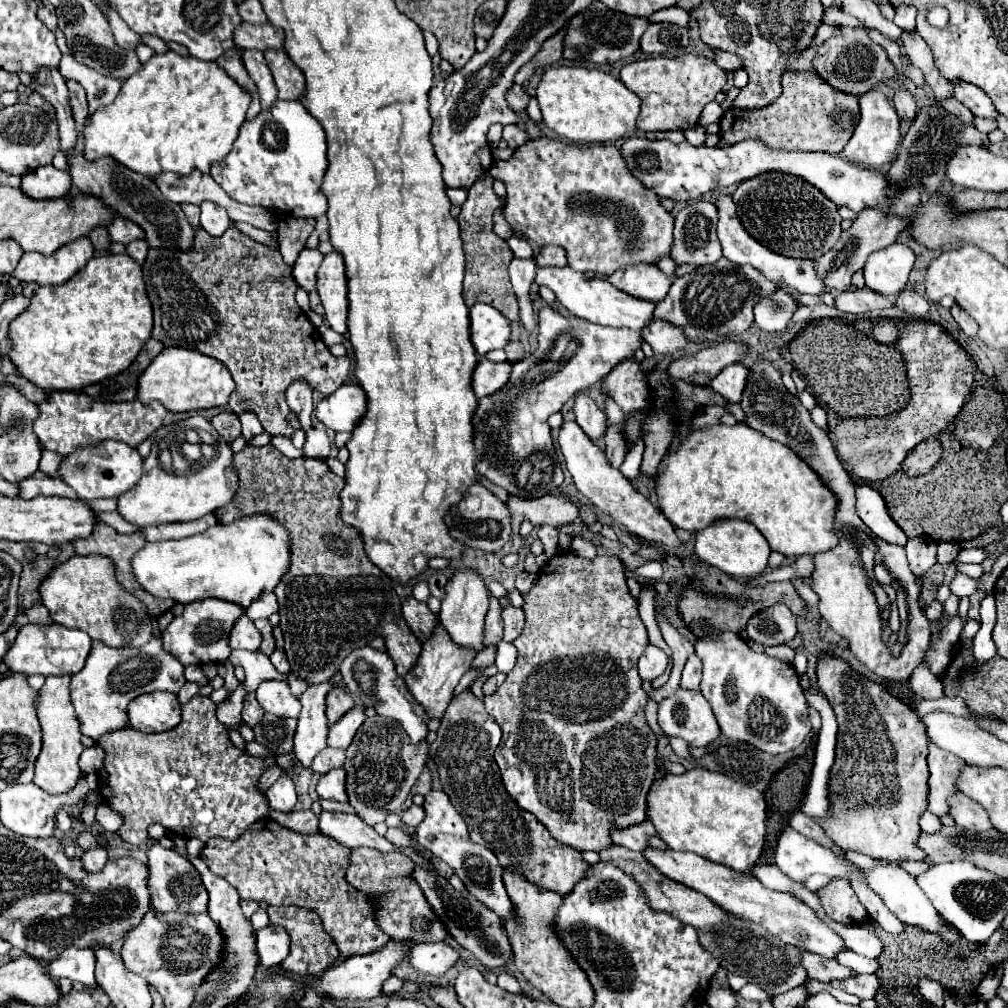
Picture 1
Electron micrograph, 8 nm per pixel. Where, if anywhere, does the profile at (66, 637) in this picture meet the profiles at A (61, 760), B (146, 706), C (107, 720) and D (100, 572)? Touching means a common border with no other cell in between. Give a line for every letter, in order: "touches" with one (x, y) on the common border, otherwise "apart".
A: touches (59, 676)
B: apart
C: touches (85, 660)
D: touches (73, 629)

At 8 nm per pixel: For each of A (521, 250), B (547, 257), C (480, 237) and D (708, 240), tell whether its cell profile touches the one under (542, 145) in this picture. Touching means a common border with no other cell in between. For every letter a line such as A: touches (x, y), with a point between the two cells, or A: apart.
A: touches (522, 236)
B: touches (561, 247)
C: touches (491, 174)
D: touches (672, 237)

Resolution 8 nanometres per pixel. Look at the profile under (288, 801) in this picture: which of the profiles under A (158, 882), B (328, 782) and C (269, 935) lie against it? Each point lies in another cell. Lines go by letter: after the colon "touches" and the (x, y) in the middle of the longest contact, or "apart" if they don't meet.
A: apart
B: apart
C: apart

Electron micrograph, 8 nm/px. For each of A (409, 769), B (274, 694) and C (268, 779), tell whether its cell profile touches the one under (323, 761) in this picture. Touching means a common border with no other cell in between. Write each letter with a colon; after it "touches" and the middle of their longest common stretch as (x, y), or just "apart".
A: touches (345, 758)
B: apart
C: apart

